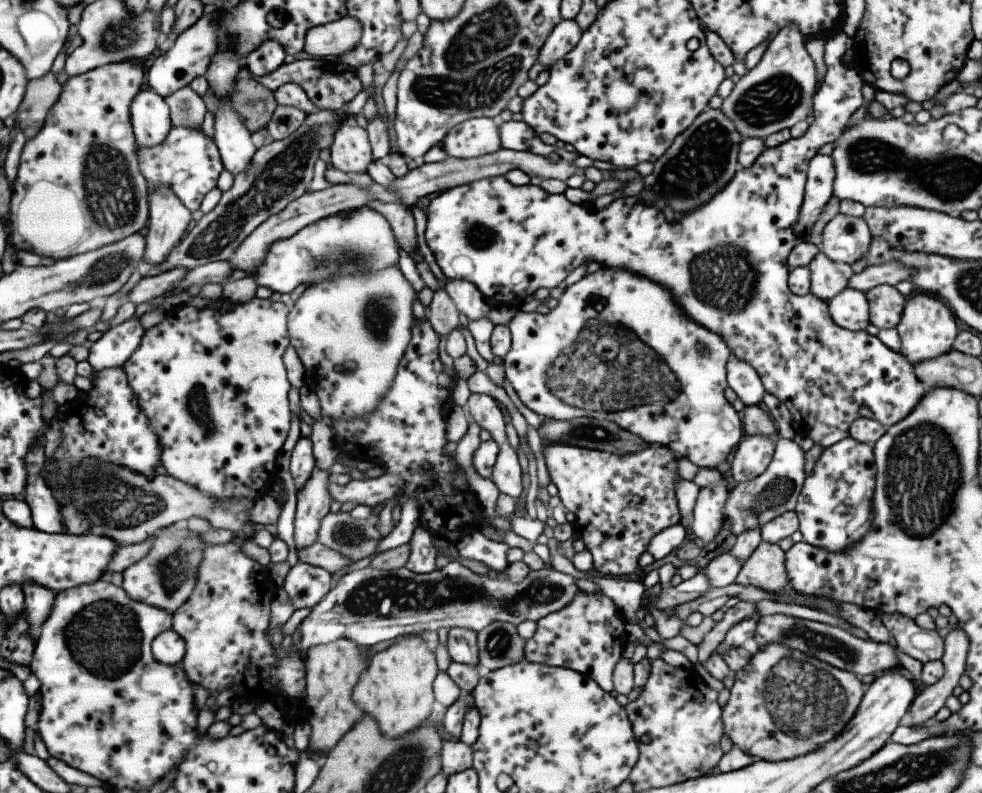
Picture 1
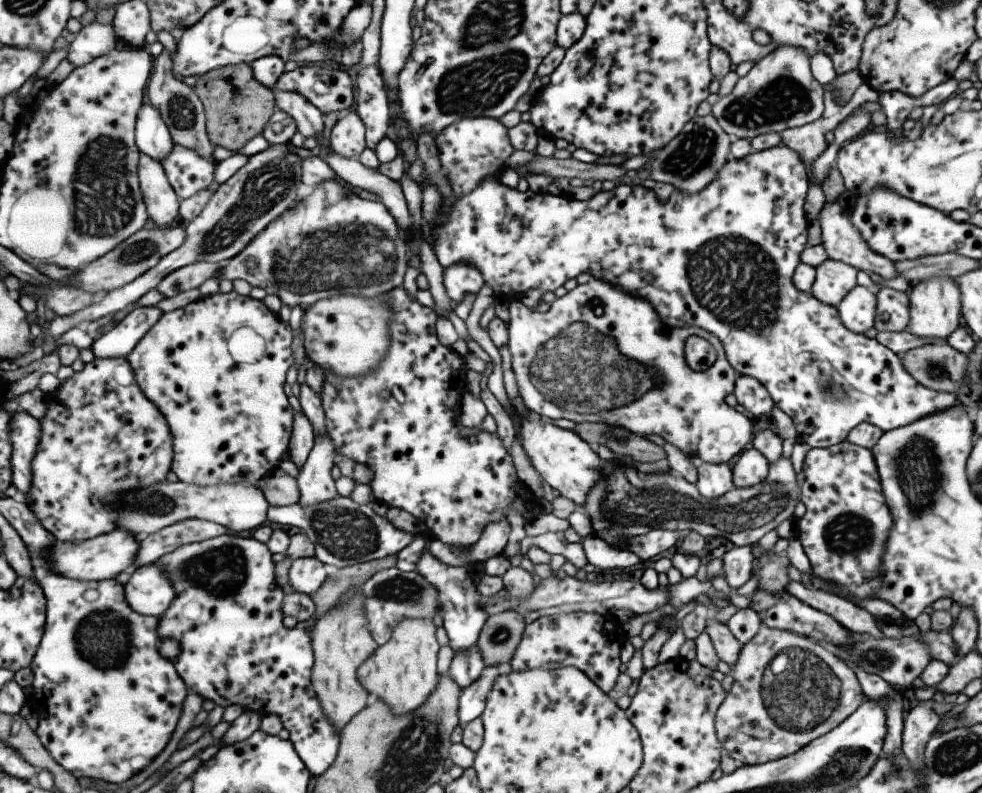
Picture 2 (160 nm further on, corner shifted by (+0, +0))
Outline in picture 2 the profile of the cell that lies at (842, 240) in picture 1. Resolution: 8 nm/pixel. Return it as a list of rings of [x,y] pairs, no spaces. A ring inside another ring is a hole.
[[[837,201],[824,203],[822,207],[818,208],[813,213],[819,221],[821,244],[829,259],[844,262],[845,264],[855,267],[858,271],[862,270],[865,273],[874,272],[877,276],[881,276],[881,278],[885,280],[891,280],[891,278],[898,276],[893,261],[872,253],[869,248],[867,248],[858,230],[851,224],[847,213],[839,207]]]

